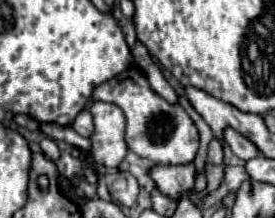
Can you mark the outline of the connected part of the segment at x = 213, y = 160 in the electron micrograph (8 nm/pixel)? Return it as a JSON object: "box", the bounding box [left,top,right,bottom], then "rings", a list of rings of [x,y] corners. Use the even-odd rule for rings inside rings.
{"box":[208,138,224,164],"rings":[[[214,138],[214,140],[210,142],[210,146],[208,146],[208,162],[210,162],[210,164],[222,164],[222,160],[224,160],[222,144]]]}

